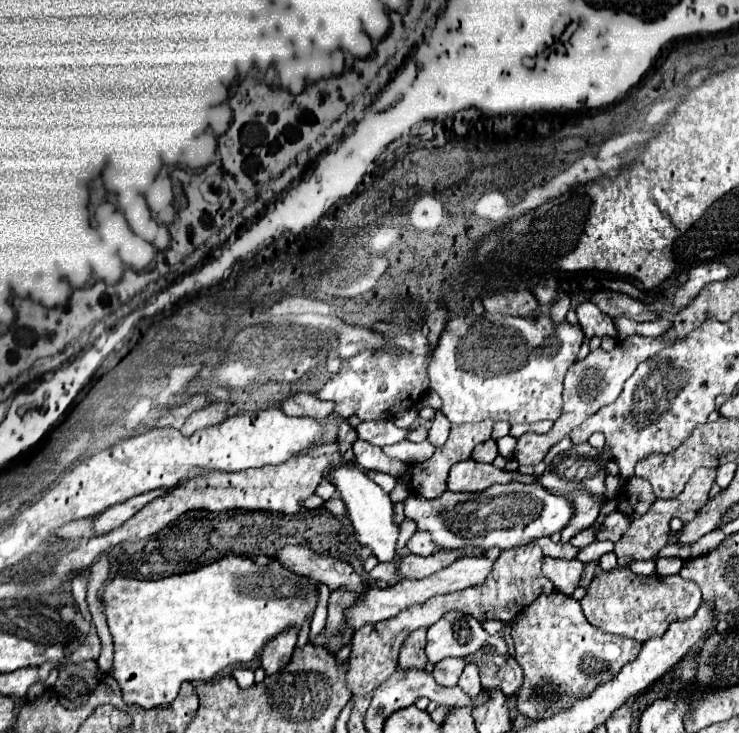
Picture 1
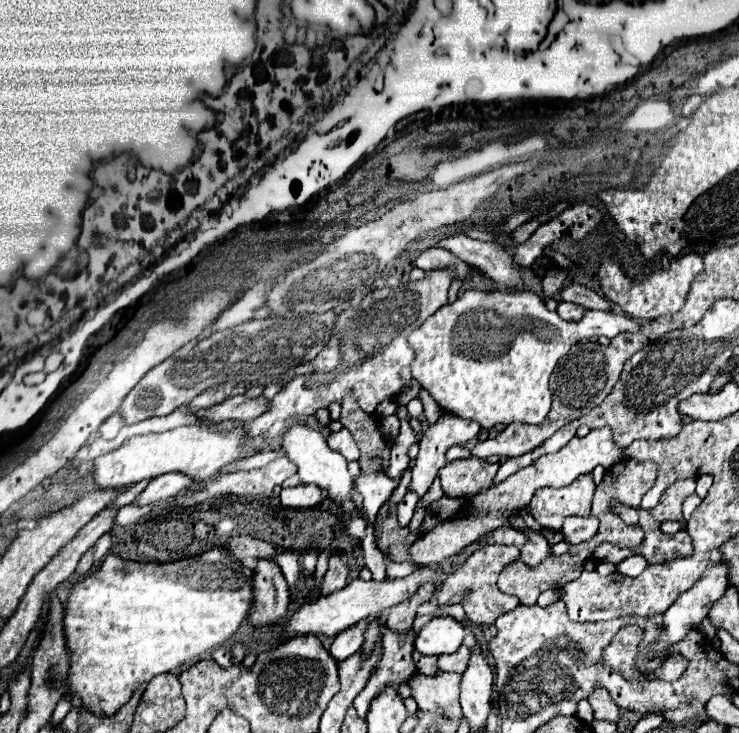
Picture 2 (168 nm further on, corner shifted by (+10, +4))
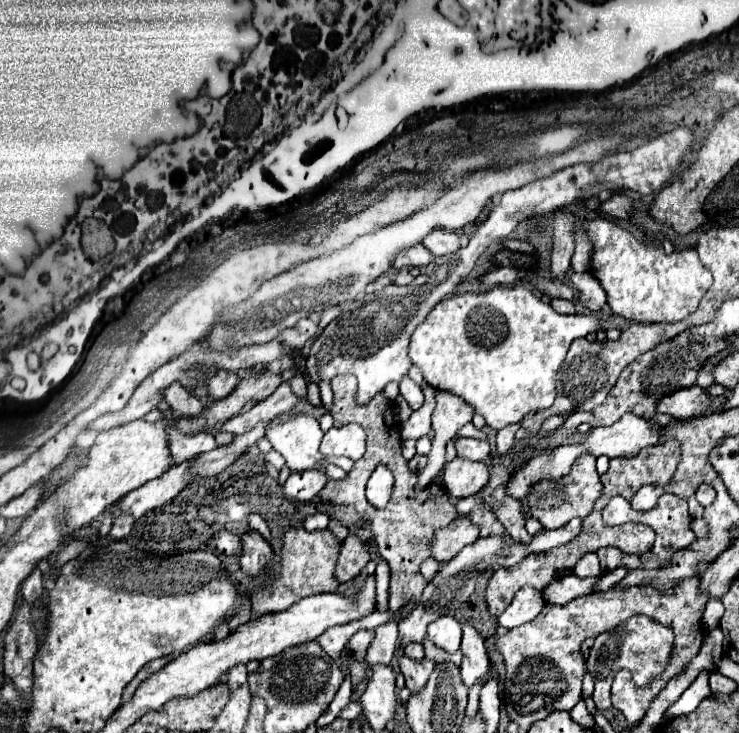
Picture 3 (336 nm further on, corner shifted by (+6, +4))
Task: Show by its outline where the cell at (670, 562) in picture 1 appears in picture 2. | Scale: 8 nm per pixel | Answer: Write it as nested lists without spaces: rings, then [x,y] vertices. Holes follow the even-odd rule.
[[[636,554],[636,556],[630,556],[630,558],[622,560],[622,562],[618,564],[618,572],[628,574],[628,576],[638,576],[638,574],[642,574],[642,570],[646,568],[646,564],[648,564],[648,560],[646,560],[644,556]]]

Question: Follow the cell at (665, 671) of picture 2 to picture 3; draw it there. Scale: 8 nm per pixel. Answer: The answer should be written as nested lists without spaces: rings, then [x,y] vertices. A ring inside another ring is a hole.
[[[642,614],[624,620],[622,624],[618,624],[616,628],[612,628],[608,632],[602,632],[596,638],[596,642],[590,650],[590,656],[588,656],[588,672],[592,674],[592,678],[596,682],[596,688],[592,694],[596,708],[600,712],[613,708],[613,705],[610,704],[610,684],[618,670],[632,668],[634,672],[646,672],[646,682],[660,676],[668,664],[672,640],[674,640],[672,628],[662,626],[658,620],[642,616]]]

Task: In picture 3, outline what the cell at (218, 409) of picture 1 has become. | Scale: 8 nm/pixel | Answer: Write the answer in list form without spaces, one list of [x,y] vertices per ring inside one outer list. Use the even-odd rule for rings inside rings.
[[[218,370],[210,380],[208,380],[208,398],[220,400],[226,398],[238,384],[238,376],[234,372]]]

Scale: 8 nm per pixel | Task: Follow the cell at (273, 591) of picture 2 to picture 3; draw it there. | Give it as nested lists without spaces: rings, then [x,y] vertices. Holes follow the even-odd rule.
[[[254,530],[242,534],[242,554],[240,554],[240,566],[248,574],[260,574],[272,564],[272,550],[270,544]]]

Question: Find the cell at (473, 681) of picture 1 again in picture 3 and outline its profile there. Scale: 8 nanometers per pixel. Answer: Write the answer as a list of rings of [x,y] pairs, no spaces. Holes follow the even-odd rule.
[[[402,656],[400,658],[400,672],[404,674],[406,678],[406,688],[410,692],[416,692],[420,688],[424,688],[430,672],[434,670],[434,662],[430,662],[428,658],[424,660],[410,660],[408,656]]]

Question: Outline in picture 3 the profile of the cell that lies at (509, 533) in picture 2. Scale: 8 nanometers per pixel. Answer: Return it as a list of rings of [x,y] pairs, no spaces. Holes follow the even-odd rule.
[[[478,504],[470,512],[470,520],[472,520],[472,524],[476,524],[480,528],[480,536],[494,536],[494,534],[504,534],[506,532],[502,528],[502,524],[496,520],[496,516],[484,504]]]

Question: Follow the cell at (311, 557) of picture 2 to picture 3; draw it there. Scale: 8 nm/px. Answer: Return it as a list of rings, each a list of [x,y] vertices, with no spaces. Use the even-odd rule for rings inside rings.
[[[316,512],[316,514],[310,514],[304,518],[304,530],[322,530],[328,526],[328,514],[322,514],[322,512]]]

